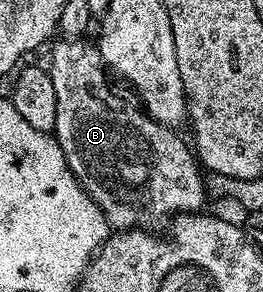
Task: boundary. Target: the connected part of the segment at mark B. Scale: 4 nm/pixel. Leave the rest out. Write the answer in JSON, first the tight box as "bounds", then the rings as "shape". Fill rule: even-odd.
{"bounds":[49,38,205,230],"shape":[[[59,38],[50,45],[52,48],[49,71],[53,82],[53,95],[57,97],[57,118],[53,135],[65,154],[69,170],[89,194],[89,198],[93,198],[93,202],[105,214],[112,229],[147,230],[155,226],[151,224],[157,223],[158,220],[167,222],[180,214],[198,213],[203,204],[205,176],[192,145],[188,141],[186,144],[175,133],[178,131],[174,127],[158,124],[134,99],[126,100],[111,89],[111,84],[107,81],[109,72],[99,49],[89,41],[87,38]]]}

